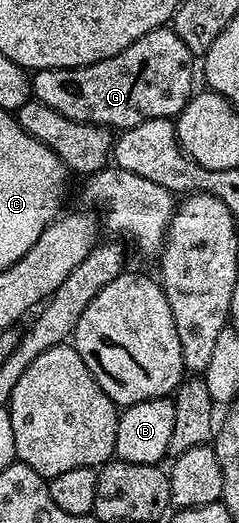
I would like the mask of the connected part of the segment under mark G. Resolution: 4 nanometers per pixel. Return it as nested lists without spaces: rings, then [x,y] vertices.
[[[171,27],[155,29],[110,59],[73,69],[38,69],[31,74],[32,97],[71,121],[123,131],[146,119],[175,119],[193,96],[194,54]]]

